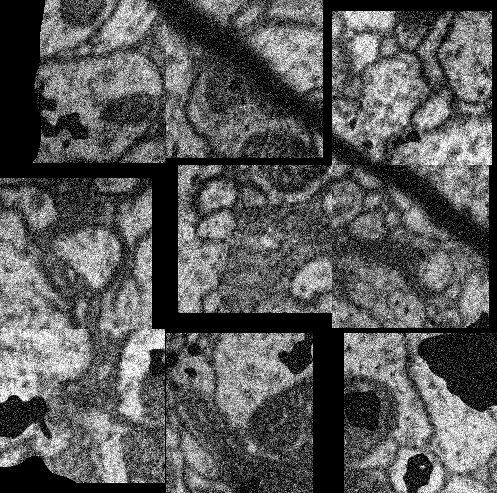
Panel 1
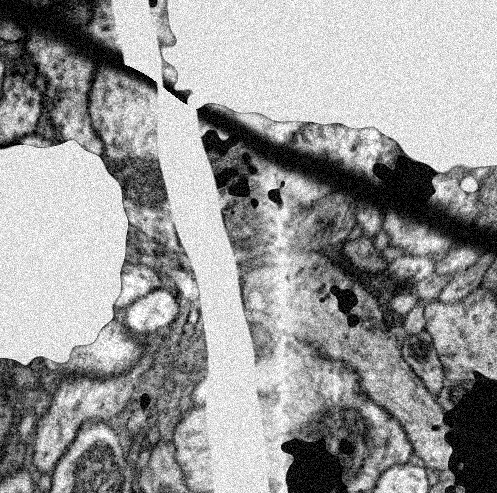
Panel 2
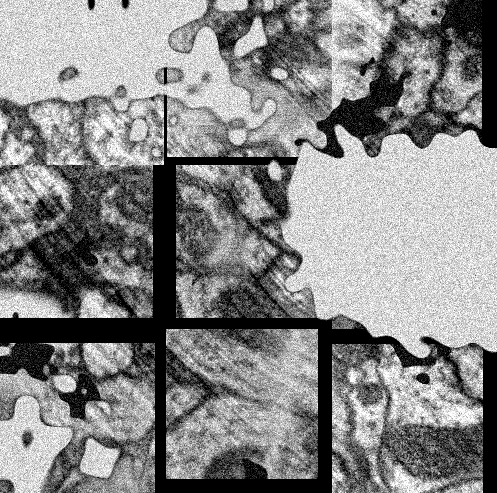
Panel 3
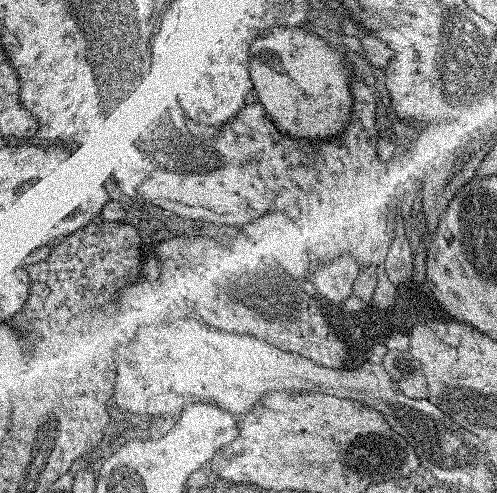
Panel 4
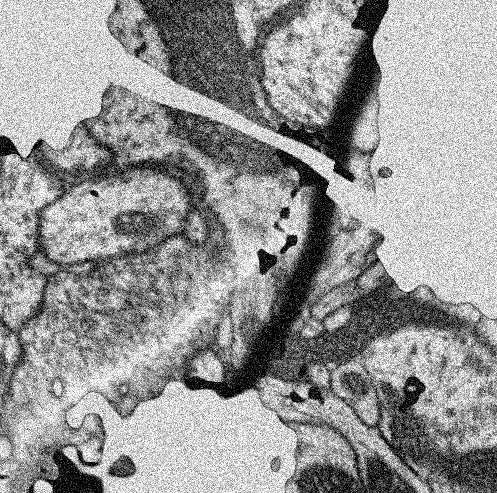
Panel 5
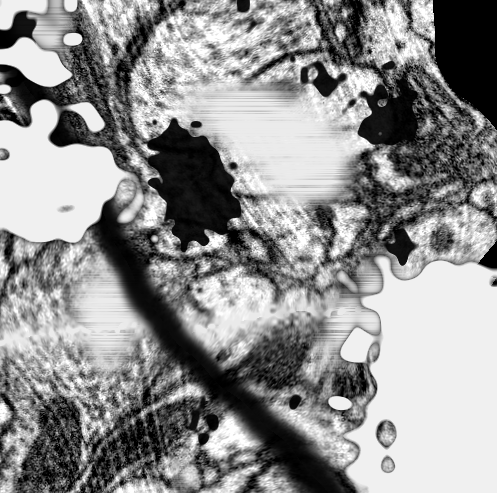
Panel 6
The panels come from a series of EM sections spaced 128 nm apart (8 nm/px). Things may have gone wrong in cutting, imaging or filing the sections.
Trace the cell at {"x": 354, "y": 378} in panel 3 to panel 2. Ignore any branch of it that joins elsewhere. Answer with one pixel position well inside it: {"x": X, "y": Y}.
{"x": 415, "y": 323}

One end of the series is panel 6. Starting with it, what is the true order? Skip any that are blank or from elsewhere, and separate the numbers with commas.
6, 5, 4, 3, 2, 1

